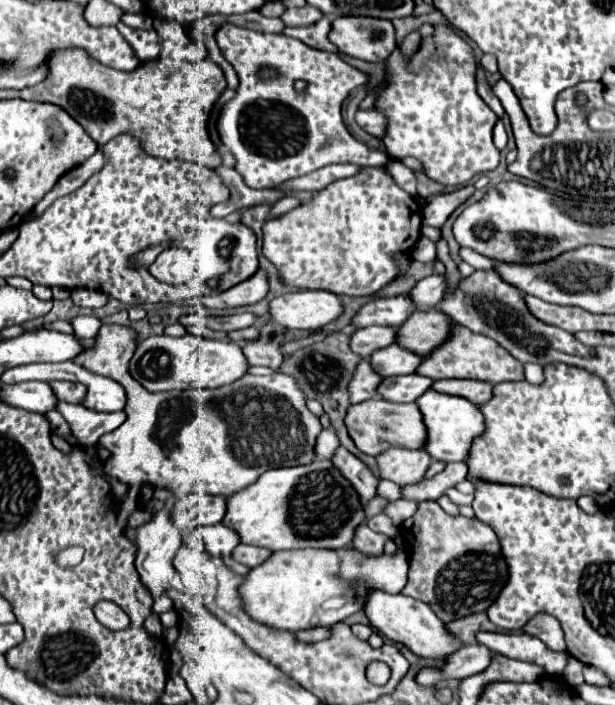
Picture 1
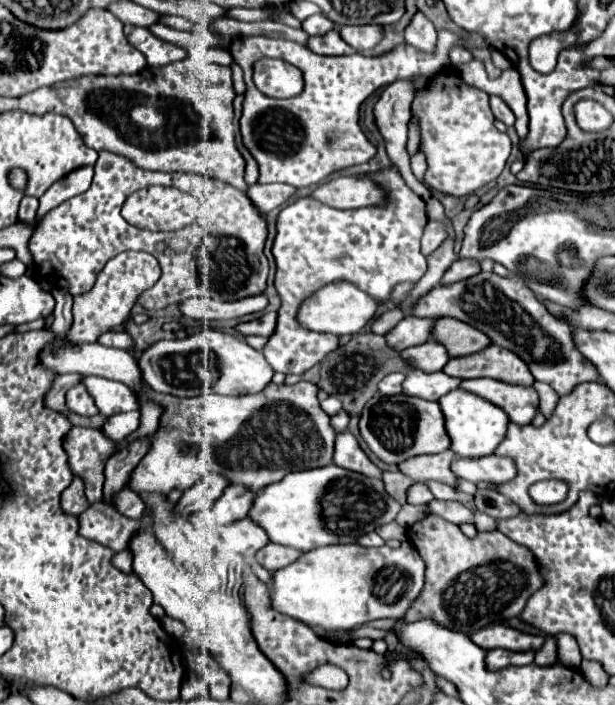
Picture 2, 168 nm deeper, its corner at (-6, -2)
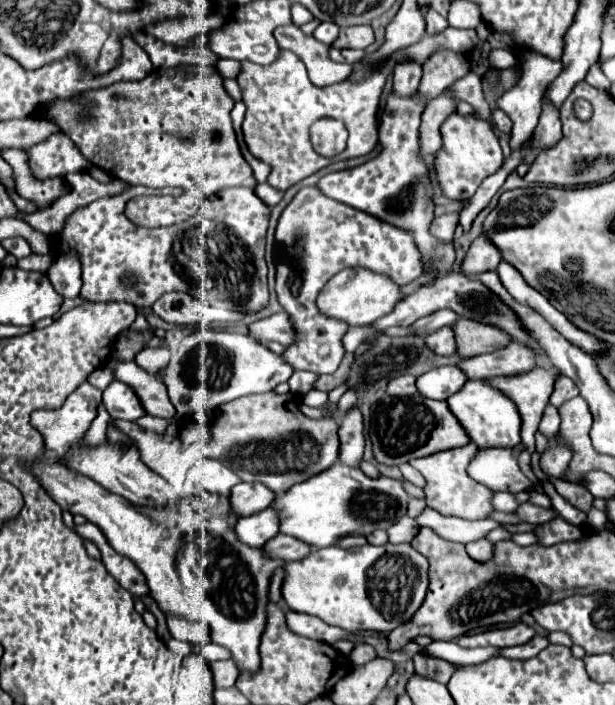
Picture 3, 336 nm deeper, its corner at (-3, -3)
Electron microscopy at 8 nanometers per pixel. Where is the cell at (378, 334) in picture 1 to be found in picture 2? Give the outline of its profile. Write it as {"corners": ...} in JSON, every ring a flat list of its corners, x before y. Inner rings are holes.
{"corners":[[406,315,392,331,384,335,388,347,402,351,406,347,414,347,420,343,426,343,430,339,430,329,432,329,434,319,420,319,414,315]]}

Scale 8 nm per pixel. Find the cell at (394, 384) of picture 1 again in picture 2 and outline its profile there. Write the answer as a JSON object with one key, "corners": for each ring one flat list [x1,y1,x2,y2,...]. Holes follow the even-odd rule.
{"corners":[[408,371,406,379,402,383,404,395,412,395,412,397,420,397,426,401,436,401,442,395,446,395,448,391,456,389,460,383,460,379,456,377,448,377,446,373,422,373,422,371]]}

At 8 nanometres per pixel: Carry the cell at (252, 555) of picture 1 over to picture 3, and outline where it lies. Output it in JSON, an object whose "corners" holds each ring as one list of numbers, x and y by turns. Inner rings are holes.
{"corners":[[277,534,273,540,269,540,269,544,265,544,265,552,271,558,281,558,281,560,291,562,291,560,305,558,311,552,311,546,293,536]]}

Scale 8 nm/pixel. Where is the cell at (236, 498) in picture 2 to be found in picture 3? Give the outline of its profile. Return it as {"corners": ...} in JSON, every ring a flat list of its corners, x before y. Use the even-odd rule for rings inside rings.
{"corners":[[241,482,231,490,231,504,237,516,251,516,261,512,275,500,275,494,269,492,261,482]]}

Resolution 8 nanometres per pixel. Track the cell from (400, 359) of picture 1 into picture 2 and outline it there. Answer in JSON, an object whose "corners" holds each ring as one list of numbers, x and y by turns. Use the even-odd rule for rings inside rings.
{"corners":[[428,339,428,343,408,347,408,349,400,351,400,357,408,363,410,369,420,369,420,371,426,371,426,373,442,371,442,367,450,359,446,349,432,339]]}

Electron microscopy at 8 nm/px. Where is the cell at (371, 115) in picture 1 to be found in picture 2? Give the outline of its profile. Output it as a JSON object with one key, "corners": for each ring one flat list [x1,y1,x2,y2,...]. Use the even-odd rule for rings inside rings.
{"corners":[[410,79,396,81,396,83,388,85,388,87,382,91,382,95,380,95,380,99,376,101,376,105,374,105,374,123,376,123,378,131,382,133,382,137,384,137,384,141,386,141,386,153,388,153,390,161,400,169,400,173,402,173,402,177,404,177,404,181,408,187,424,201,427,201,431,197,431,192,429,192,427,186,419,182,414,175,412,175,412,171,410,171,410,157,408,157,408,153,406,153,408,121,410,121,410,117,412,117,412,113,410,113,412,95,414,95,414,87,412,87]]}

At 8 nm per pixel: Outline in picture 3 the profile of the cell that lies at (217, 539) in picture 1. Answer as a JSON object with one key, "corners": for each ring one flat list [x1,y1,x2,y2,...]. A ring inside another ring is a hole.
{"corners":[[273,504,253,516,247,518,239,518,237,526,235,526,237,536,253,546,253,548,261,548,267,540,271,540,277,532,279,532,279,512,277,508,273,508]]}

